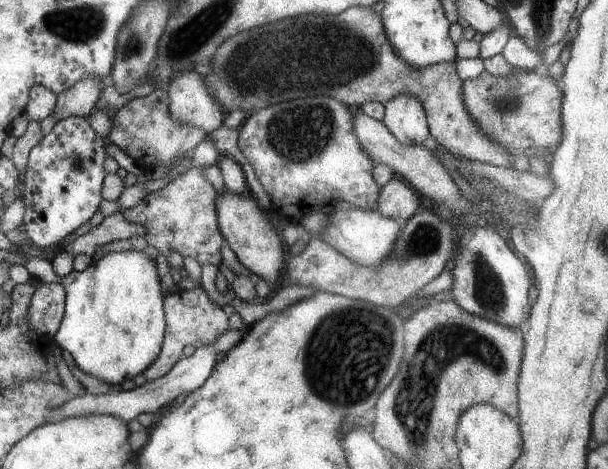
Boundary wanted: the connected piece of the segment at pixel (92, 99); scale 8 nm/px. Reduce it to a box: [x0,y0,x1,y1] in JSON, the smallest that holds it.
[54,75,102,120]

